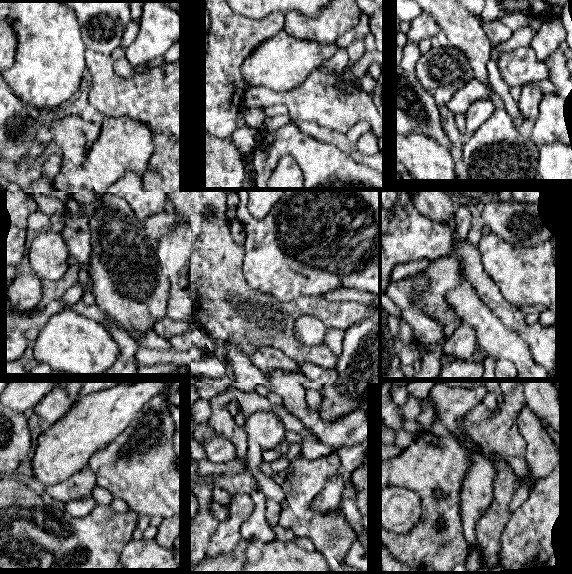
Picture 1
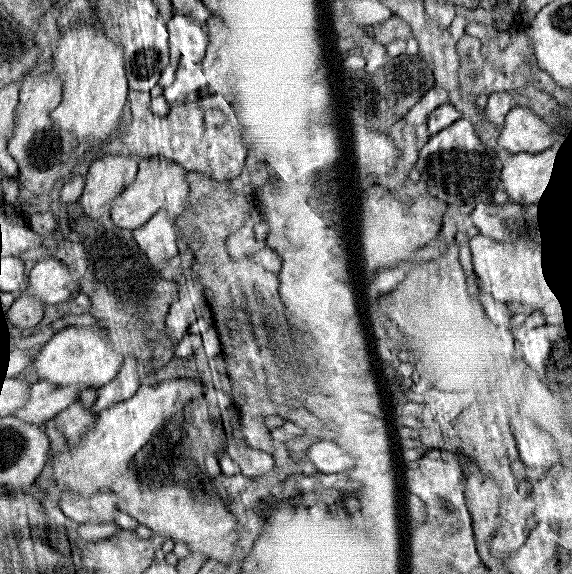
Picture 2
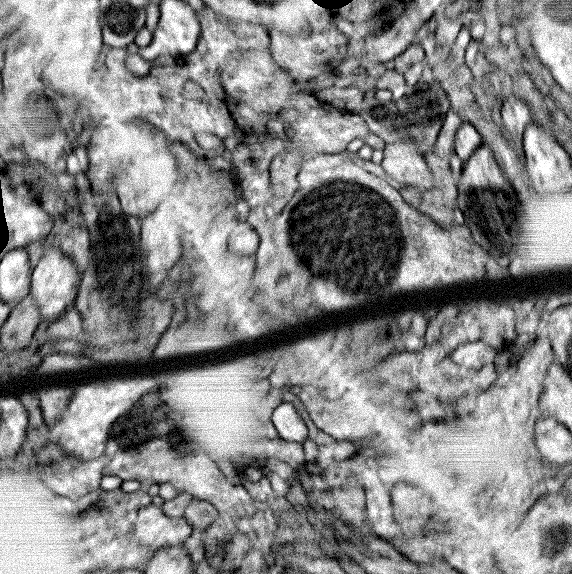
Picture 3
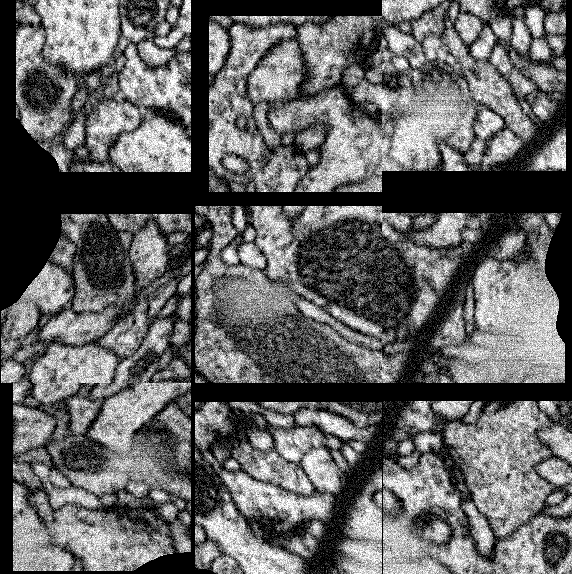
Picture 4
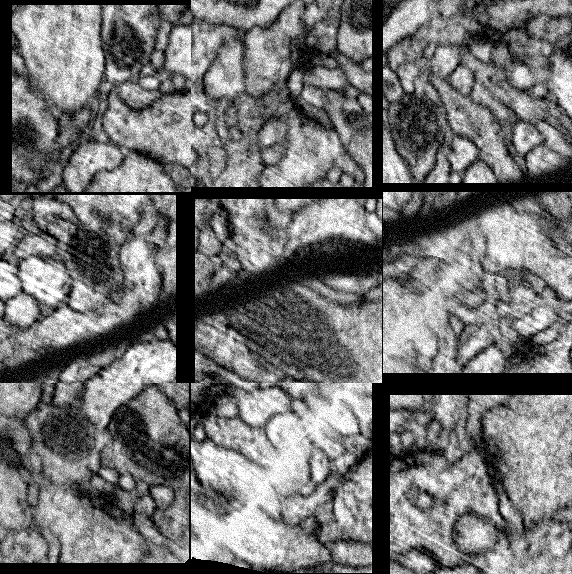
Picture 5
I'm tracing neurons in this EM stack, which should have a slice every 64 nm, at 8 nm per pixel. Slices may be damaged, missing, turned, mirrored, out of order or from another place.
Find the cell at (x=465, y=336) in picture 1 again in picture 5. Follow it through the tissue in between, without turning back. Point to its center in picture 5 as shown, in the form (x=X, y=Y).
(x=473, y=341)

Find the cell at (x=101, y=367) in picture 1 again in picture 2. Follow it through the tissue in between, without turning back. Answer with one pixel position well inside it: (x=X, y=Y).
(x=77, y=357)

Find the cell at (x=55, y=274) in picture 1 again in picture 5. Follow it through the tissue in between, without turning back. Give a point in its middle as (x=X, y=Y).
(x=47, y=280)

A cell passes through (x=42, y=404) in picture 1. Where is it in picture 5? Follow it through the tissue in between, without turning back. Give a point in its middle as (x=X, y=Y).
(x=69, y=383)

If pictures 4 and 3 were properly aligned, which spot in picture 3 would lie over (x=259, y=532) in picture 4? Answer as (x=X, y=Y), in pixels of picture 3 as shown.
(x=231, y=476)

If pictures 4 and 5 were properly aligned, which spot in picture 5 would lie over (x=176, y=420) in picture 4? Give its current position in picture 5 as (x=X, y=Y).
(x=153, y=401)

